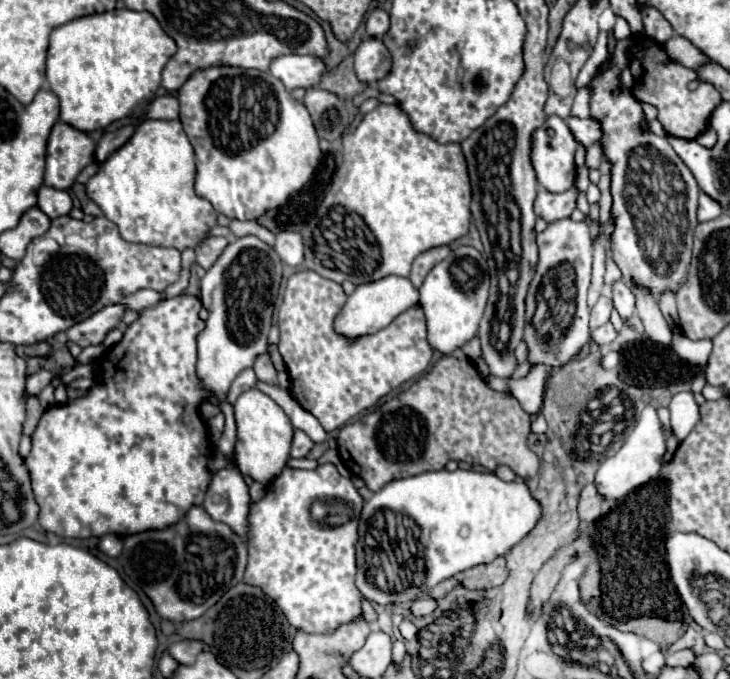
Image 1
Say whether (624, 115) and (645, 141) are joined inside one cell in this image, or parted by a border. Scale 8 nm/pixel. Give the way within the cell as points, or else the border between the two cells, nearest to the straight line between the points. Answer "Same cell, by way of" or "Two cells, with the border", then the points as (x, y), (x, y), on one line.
Same cell, by way of (643, 140)

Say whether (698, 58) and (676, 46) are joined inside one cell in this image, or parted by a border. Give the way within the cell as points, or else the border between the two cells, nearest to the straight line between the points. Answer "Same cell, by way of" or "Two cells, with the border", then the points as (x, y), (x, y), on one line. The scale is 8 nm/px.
Same cell, by way of (687, 55)

